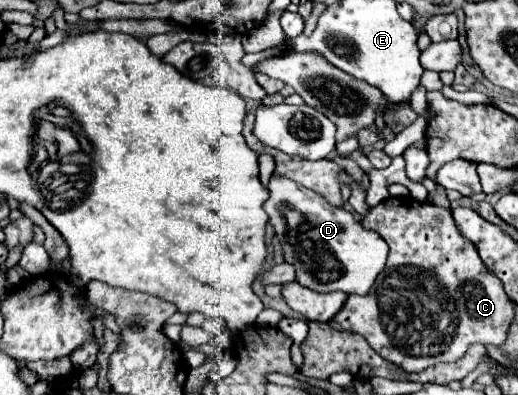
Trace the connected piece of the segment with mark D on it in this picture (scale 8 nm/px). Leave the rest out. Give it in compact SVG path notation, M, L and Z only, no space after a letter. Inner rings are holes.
M274 174L268 190L270 198L264 204L264 210L280 238L284 260L296 268L296 282L314 292L340 290L346 294L368 294L378 272L386 264L388 244L376 232L366 230L352 212L332 206L324 196L290 178ZM284 208L292 208L302 214L302 224L298 228L292 230L288 226L286 216L282 214Z

